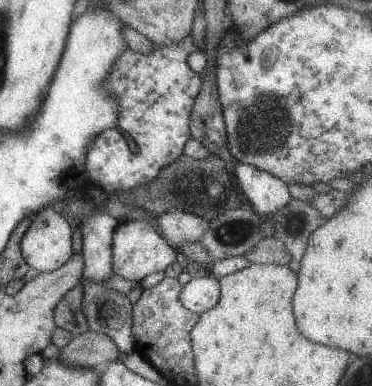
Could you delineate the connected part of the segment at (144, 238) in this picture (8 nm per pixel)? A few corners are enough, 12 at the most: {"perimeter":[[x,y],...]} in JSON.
{"perimeter":[[154,223],[113,234],[113,272],[132,282],[165,272],[178,250]]}

